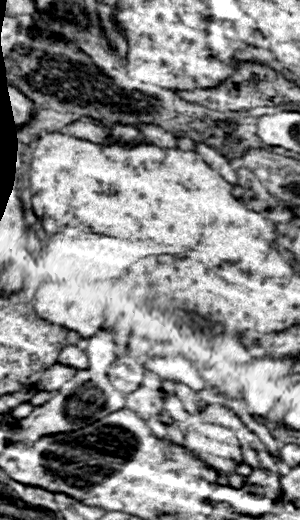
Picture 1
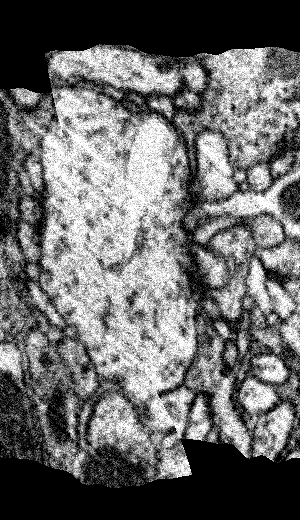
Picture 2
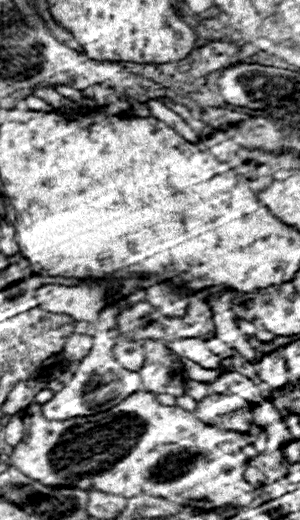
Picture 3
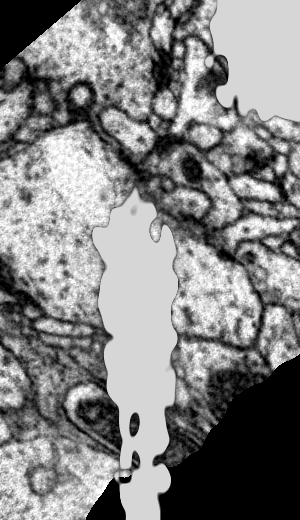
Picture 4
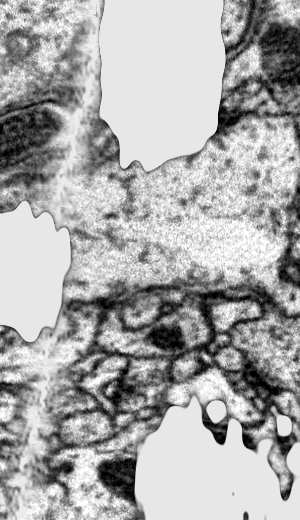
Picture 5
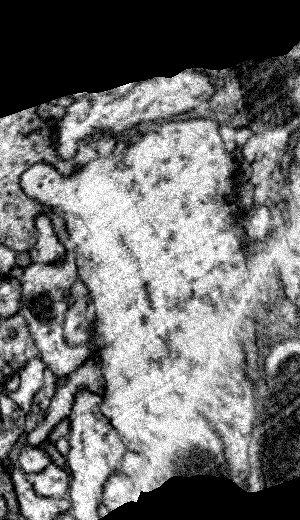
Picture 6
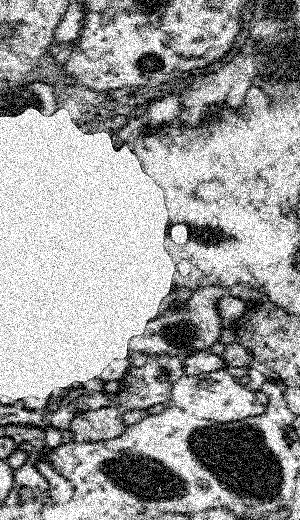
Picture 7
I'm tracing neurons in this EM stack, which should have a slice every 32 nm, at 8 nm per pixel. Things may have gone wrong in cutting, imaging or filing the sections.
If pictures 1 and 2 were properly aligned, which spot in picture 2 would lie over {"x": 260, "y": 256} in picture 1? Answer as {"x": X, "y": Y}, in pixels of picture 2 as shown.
{"x": 133, "y": 366}

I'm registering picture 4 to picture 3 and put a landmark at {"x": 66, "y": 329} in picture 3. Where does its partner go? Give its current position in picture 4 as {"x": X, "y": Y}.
{"x": 144, "y": 109}

